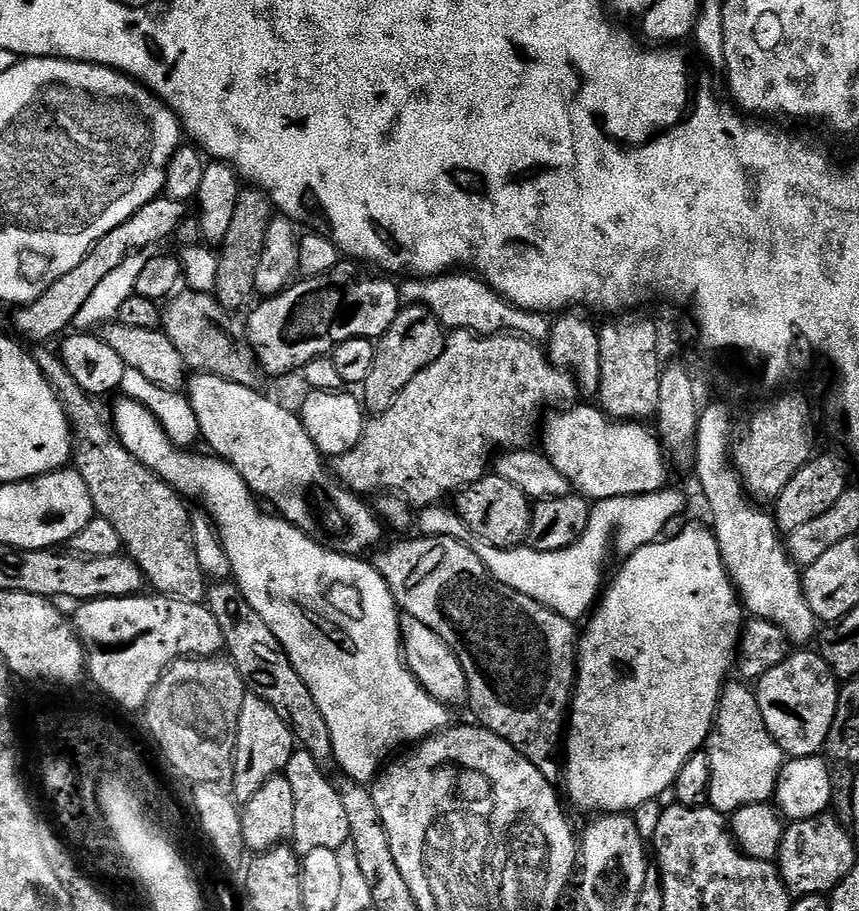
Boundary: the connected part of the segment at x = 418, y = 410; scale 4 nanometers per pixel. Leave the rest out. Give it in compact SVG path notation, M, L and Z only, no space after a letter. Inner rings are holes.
M453 331L440 357L419 372L386 411L365 423L362 438L351 452L331 461L331 471L344 487L357 494L389 488L389 493L399 494L412 506L436 504L443 496L451 497L482 479L493 463L492 452L524 450L535 436L537 439L544 407L552 396L564 400L574 392L567 375L557 375L560 377L553 384L552 375L554 369L547 351L533 340L507 334L477 336L475 332Z

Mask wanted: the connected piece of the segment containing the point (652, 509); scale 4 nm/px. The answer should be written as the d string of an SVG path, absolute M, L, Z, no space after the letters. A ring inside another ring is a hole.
M665 486L659 492L641 496L598 500L591 505L591 510L586 534L582 534L582 538L578 538L568 548L539 552L531 546L499 548L487 544L485 540L476 540L476 553L502 586L510 586L510 590L518 590L518 594L534 598L534 602L546 606L551 612L557 612L562 618L580 622L584 615L585 619L593 611L601 595L605 583L604 567L608 564L608 547L612 539L616 539L616 548L624 558L642 546L657 543L664 535L666 522L675 516L685 515L686 496L683 491L675 492L672 486Z

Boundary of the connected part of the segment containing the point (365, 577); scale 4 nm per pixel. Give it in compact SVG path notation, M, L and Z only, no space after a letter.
M124 398L121 401L121 404L116 408L116 422L114 421L115 432L120 437L126 450L138 462L144 464L154 474L160 476L170 487L176 489L182 497L191 498L190 496L197 496L208 507L206 509L207 515L214 521L219 531L219 536L224 543L225 552L229 555L230 562L232 563L234 582L240 587L240 591L243 592L244 597L250 602L250 606L254 606L254 610L258 610L258 614L262 614L266 626L270 626L270 630L274 630L281 648L283 648L284 653L288 656L288 661L291 663L293 660L296 660L296 664L300 664L300 668L304 668L304 676L308 676L306 686L310 690L310 694L314 694L314 702L318 702L318 710L322 710L322 718L326 718L326 726L330 726L330 734L336 738L336 741L332 743L332 755L334 757L337 752L340 752L340 755L334 758L335 763L337 764L341 760L344 760L344 765L339 767L339 771L347 779L355 780L357 784L371 785L376 777L380 775L385 765L389 763L390 758L395 757L401 750L407 749L409 746L415 746L421 740L427 740L428 737L435 736L437 732L443 732L445 728L449 727L449 709L445 705L439 704L414 678L412 671L408 669L408 663L404 660L404 649L400 638L402 613L396 607L396 599L392 596L390 586L386 586L386 582L382 578L380 571L376 568L375 563L368 561L367 564L367 559L359 556L344 556L341 552L332 552L329 548L323 548L317 540L311 540L302 530L295 528L289 520L283 519L276 514L267 516L266 513L260 512L259 506L256 505L258 503L257 497L254 495L252 489L248 487L242 474L238 472L234 465L212 454L207 454L208 456L195 456L195 451L177 447L177 444L167 436L163 425L160 424L158 418L151 410L134 400Z

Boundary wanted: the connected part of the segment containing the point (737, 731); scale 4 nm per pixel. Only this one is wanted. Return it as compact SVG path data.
M725 683L724 687L720 689L720 706L716 709L716 722L712 726L712 733L708 735L706 745L708 761L710 762L708 804L714 811L723 814L737 812L742 806L769 803L776 796L776 786L780 783L786 761L785 752L768 732L755 691L747 683L732 683Z

